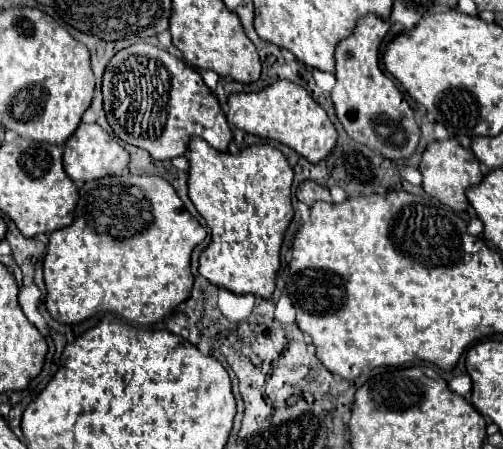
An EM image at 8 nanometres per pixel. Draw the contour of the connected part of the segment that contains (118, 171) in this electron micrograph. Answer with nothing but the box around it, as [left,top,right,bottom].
[64,123,128,183]

